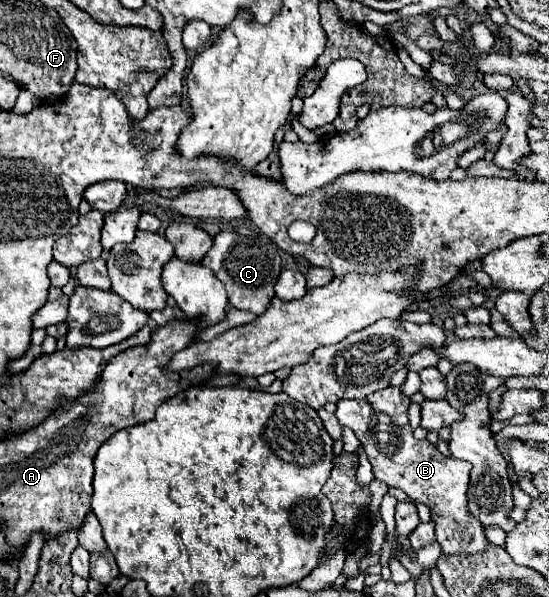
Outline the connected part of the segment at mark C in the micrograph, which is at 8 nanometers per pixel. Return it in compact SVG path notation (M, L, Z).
M221 231L215 235L213 247L205 253L203 265L213 269L213 273L223 281L225 291L229 295L229 303L237 309L247 309L261 315L271 299L275 297L275 283L281 273L281 257L277 245L269 237L243 237L239 233Z

